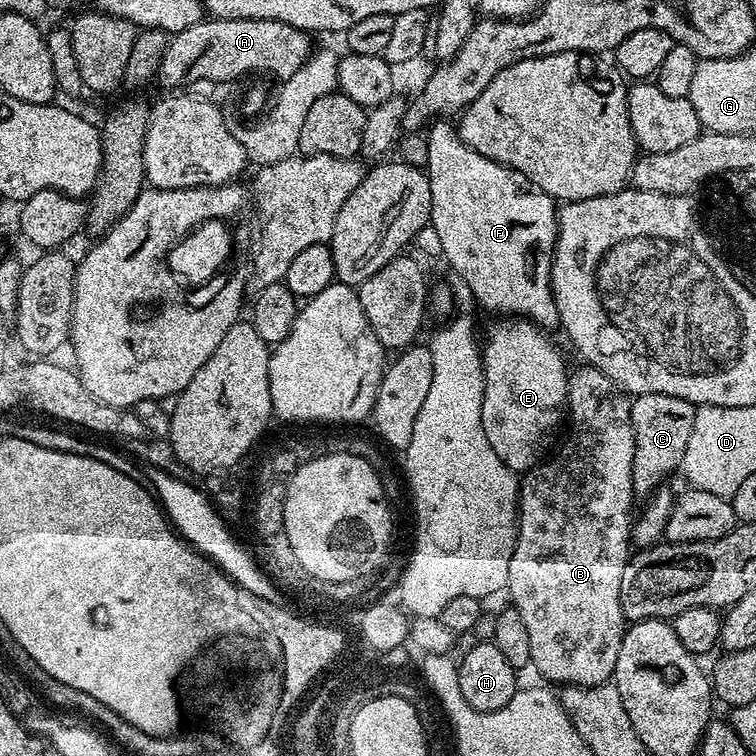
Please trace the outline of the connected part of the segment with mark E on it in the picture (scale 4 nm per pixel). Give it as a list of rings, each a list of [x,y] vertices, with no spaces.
[[[504,318],[499,321],[488,332],[488,337],[482,340],[482,355],[484,358],[484,393],[482,394],[482,430],[486,430],[486,442],[490,442],[494,454],[498,454],[498,458],[503,464],[509,468],[511,472],[523,474],[535,468],[549,455],[548,447],[552,444],[552,439],[556,436],[556,431],[560,428],[560,419],[565,419],[566,405],[568,403],[568,378],[570,368],[564,365],[564,356],[556,349],[556,344],[551,340],[549,333],[540,325],[532,323],[531,320],[523,318]]]

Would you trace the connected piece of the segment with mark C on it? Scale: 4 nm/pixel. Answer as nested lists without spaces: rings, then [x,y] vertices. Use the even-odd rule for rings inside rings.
[[[642,394],[632,400],[630,418],[634,430],[634,466],[632,490],[637,497],[647,498],[665,483],[672,471],[684,463],[686,446],[694,430],[697,405],[670,394]]]

